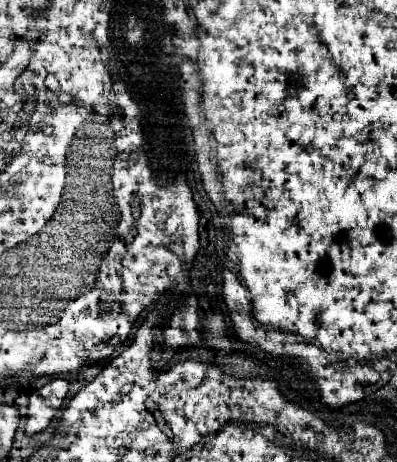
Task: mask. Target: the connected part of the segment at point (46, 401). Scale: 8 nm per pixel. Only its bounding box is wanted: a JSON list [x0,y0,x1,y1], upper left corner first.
[26,378,70,436]

